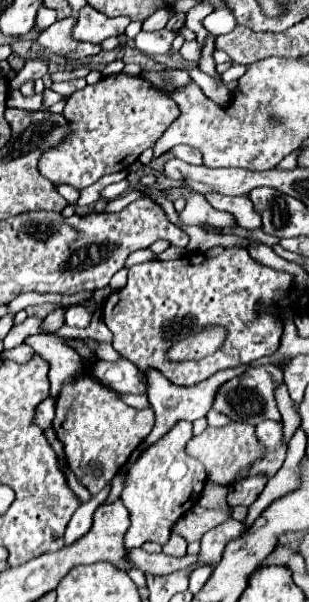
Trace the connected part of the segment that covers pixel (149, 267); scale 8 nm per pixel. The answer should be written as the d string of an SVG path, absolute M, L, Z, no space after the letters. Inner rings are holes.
M229 247L217 257L195 253L175 261L147 261L133 265L127 285L105 299L103 317L113 333L113 349L123 359L129 359L139 373L147 375L149 369L157 369L175 385L195 385L221 369L245 365L277 351L281 323L275 313L259 313L259 303L273 303L277 307L293 283L291 275L253 261L243 247ZM213 325L225 327L227 331L223 345L213 357L181 363L167 361L165 351L171 343Z

